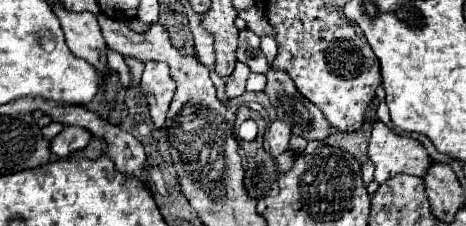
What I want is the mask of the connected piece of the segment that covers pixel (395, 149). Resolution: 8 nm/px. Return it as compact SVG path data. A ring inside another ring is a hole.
M375 121L369 139L369 159L375 165L375 181L383 183L397 173L425 175L429 155L417 139L393 133L383 121Z

